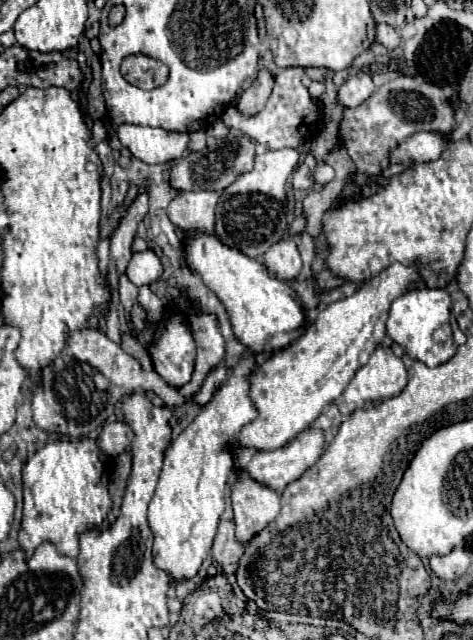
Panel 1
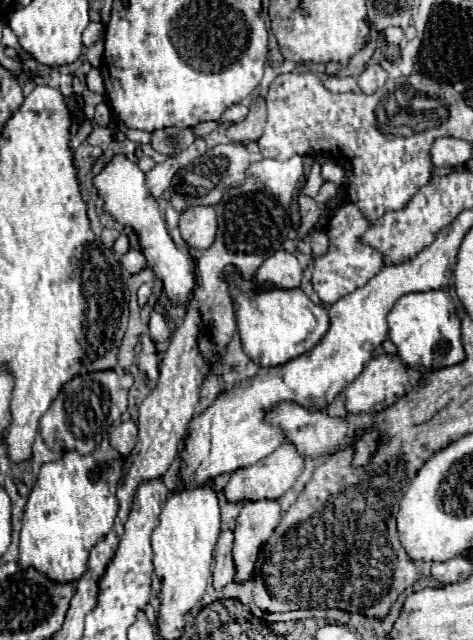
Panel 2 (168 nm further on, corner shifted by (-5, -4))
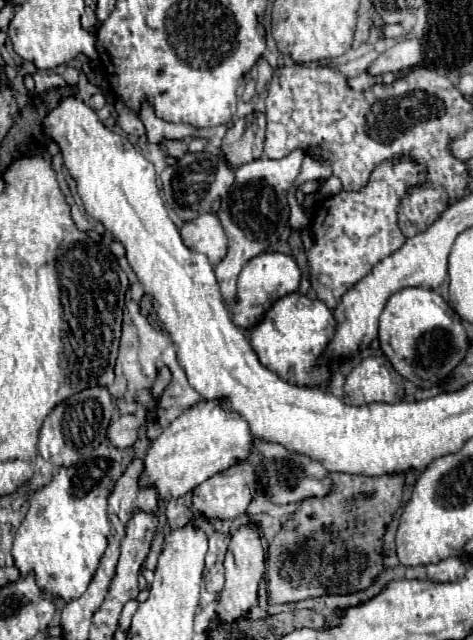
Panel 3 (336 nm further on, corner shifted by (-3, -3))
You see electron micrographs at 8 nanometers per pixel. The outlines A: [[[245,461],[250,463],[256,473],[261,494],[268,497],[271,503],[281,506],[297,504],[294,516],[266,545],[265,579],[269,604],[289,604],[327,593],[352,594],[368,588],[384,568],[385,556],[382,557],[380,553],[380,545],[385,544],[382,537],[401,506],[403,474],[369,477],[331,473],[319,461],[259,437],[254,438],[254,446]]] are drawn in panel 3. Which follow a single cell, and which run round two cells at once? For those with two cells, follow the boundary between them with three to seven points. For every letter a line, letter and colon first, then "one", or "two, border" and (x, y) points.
A: two, border (332, 473), (330, 478), (334, 486), (329, 492), (323, 496), (306, 498), (297, 504)

